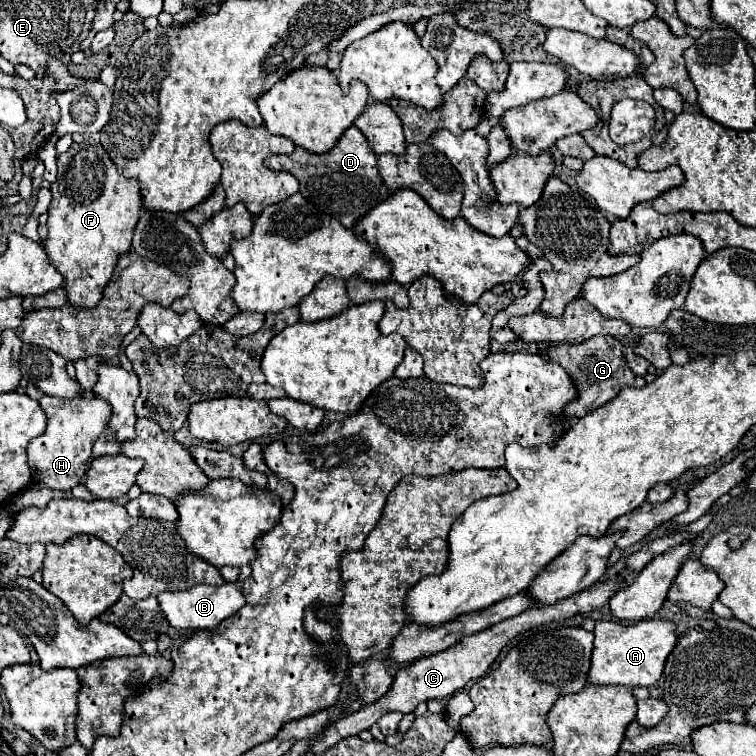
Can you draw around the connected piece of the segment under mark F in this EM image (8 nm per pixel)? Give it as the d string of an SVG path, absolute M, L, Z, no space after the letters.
M87 139L83 143L73 143L67 153L59 155L57 167L59 167L59 177L55 183L51 183L53 201L49 205L49 219L47 219L49 235L43 247L51 263L65 277L65 289L67 289L69 303L77 307L95 307L99 299L103 297L103 289L107 281L111 279L117 257L131 249L133 229L139 219L139 211L143 203L139 183L135 183L135 179L127 179L119 175L105 147L93 145Z

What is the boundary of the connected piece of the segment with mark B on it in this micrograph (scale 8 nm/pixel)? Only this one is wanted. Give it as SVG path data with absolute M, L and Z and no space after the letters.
M223 583L223 585L195 585L187 591L163 591L157 595L159 607L165 613L167 621L177 629L215 629L223 619L235 615L243 605L245 597L241 589L235 583Z

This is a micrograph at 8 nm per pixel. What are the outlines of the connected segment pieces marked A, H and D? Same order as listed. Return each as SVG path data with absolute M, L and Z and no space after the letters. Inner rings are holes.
M659 617L645 619L635 625L617 621L595 621L593 633L595 649L585 685L625 685L629 689L651 687L659 681L665 661L677 643L675 625Z
M81 393L75 399L59 399L43 395L39 399L39 405L47 415L47 429L27 447L31 475L49 489L71 491L75 485L83 481L87 463L91 459L93 443L101 435L103 427L107 427L107 419L111 417L111 405L87 393Z
M351 125L343 137L323 155L315 155L303 147L295 147L291 155L271 155L265 159L265 167L275 171L289 171L299 181L299 193L317 205L323 213L335 217L343 227L353 227L353 223L371 211L375 205L389 197L389 189L385 187L379 171L377 171L377 155L369 147L365 135Z

